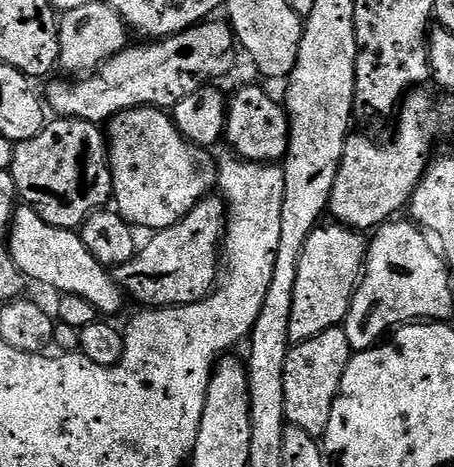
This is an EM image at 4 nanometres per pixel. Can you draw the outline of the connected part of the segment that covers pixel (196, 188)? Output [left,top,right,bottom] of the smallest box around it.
[107,107,218,231]

